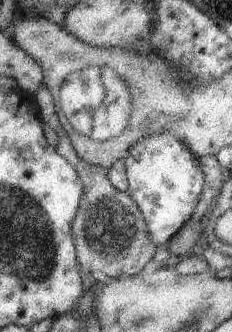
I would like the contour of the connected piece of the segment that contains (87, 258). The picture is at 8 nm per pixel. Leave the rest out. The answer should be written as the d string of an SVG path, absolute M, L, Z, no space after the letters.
M40 85L36 97L40 117L55 131L59 137L57 143L58 153L61 153L80 174L82 181L86 183L86 197L73 223L73 238L77 249L77 257L84 271L91 272L98 269L101 273L116 278L125 274L126 276L137 276L144 272L146 263L154 260L158 253L158 245L150 237L150 229L145 221L143 213L129 192L116 189L100 165L92 165L82 159L74 149L70 136L66 133L64 125L60 121L57 112L57 103L53 93L46 87Z

